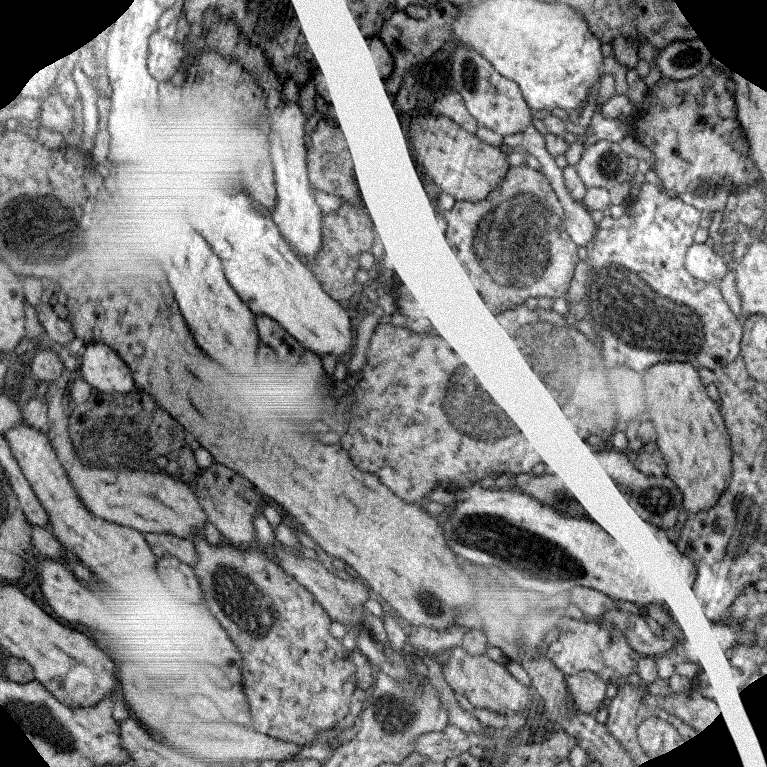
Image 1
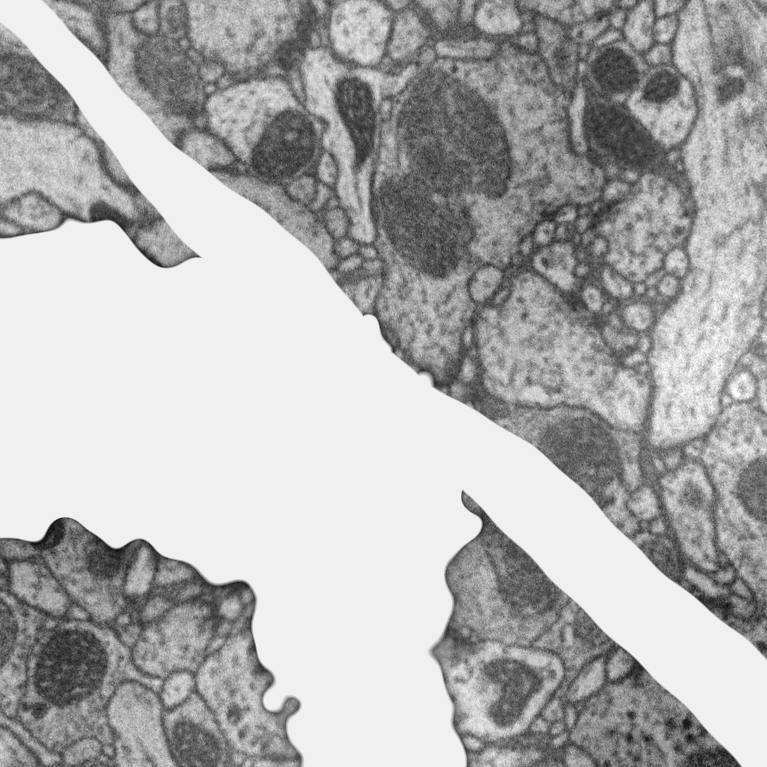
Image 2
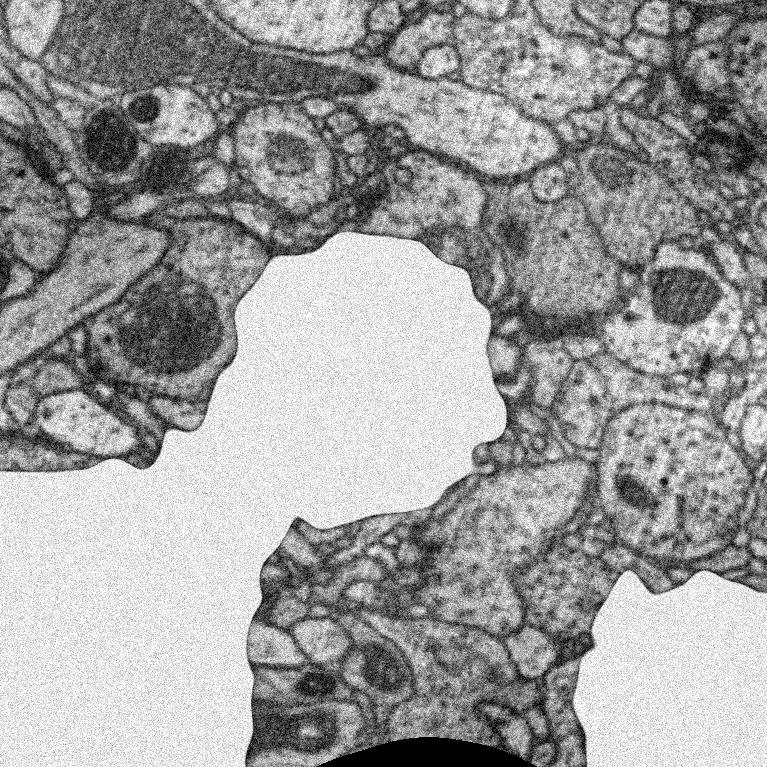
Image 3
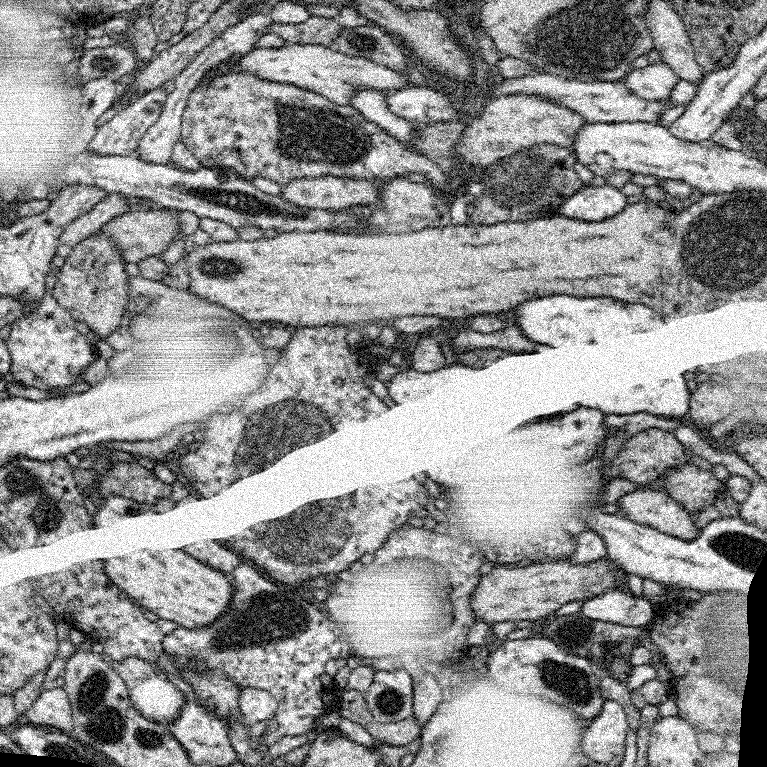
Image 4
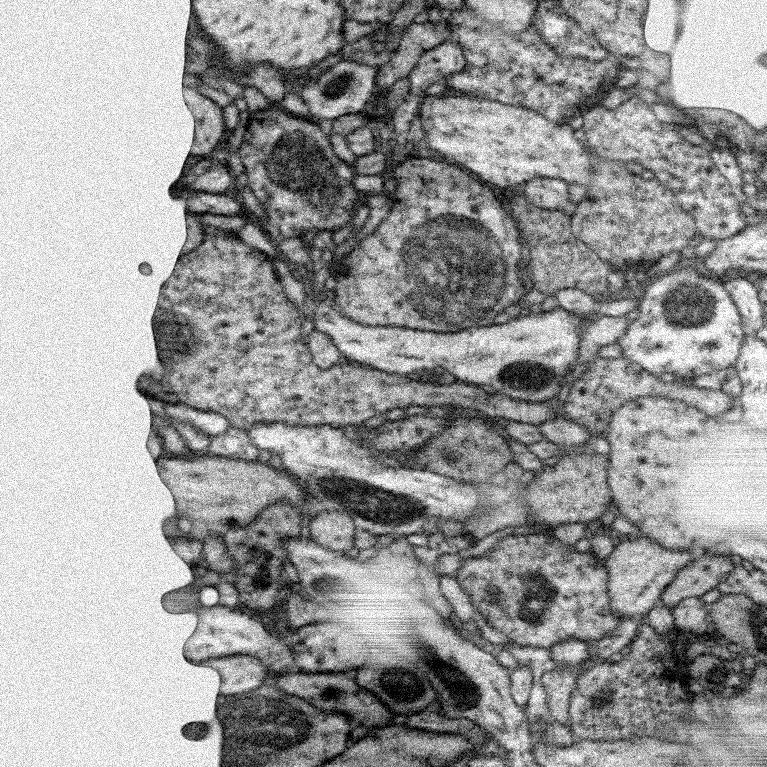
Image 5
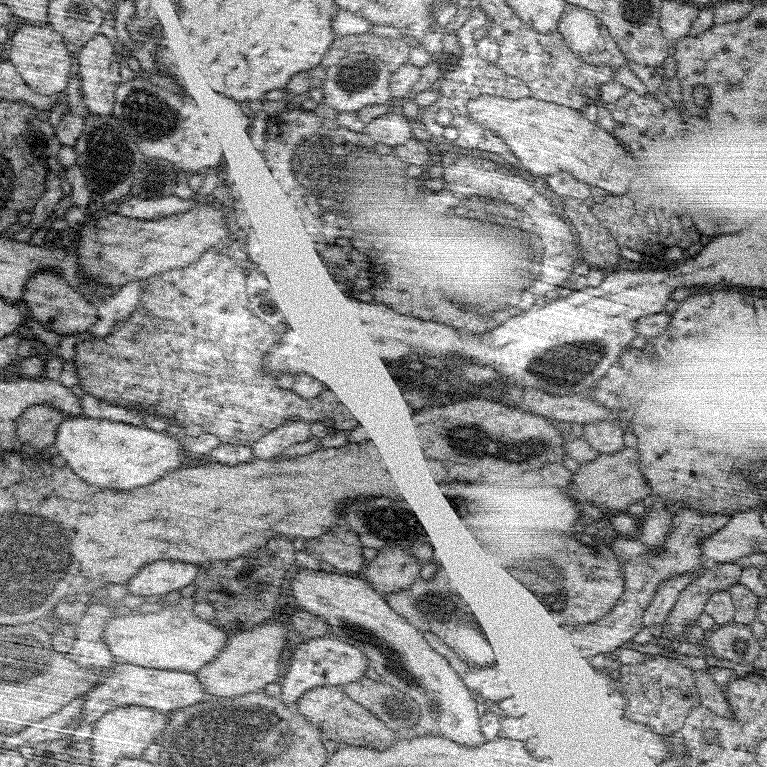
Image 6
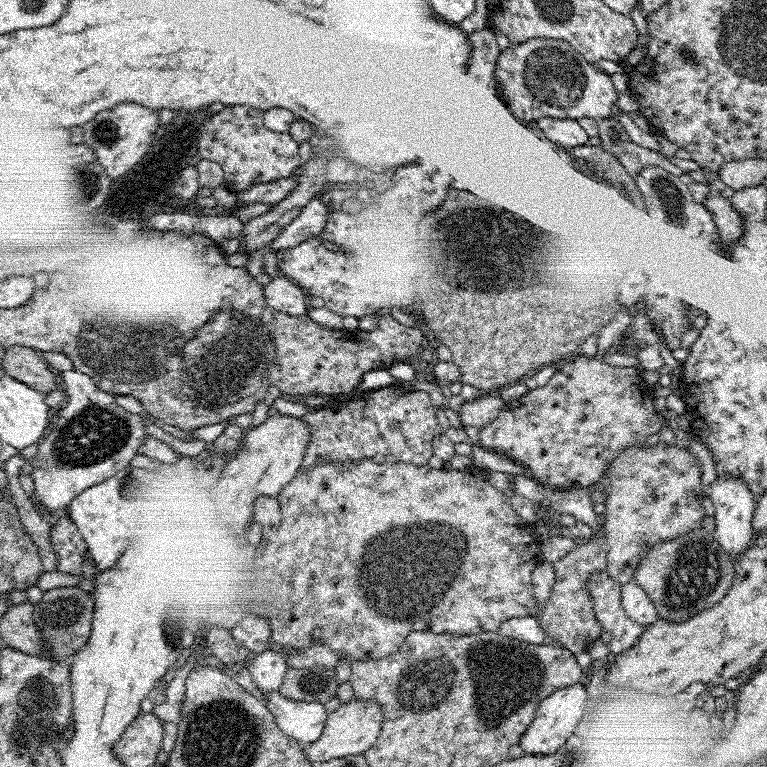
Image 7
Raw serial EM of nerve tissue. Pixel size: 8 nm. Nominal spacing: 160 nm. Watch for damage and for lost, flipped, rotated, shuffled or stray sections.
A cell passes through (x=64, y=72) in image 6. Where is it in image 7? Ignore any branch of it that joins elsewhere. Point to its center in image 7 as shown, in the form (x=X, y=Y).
(x=0, y=4)

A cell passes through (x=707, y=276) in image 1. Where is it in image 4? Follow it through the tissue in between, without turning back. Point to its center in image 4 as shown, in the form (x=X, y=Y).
(x=255, y=705)

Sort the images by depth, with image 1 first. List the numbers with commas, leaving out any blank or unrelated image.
1, 4, 6, 5, 3, 2, 7

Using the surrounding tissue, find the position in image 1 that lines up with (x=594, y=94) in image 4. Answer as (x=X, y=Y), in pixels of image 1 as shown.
(x=18, y=446)

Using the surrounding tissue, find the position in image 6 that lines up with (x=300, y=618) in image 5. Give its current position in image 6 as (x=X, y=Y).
(x=285, y=627)

